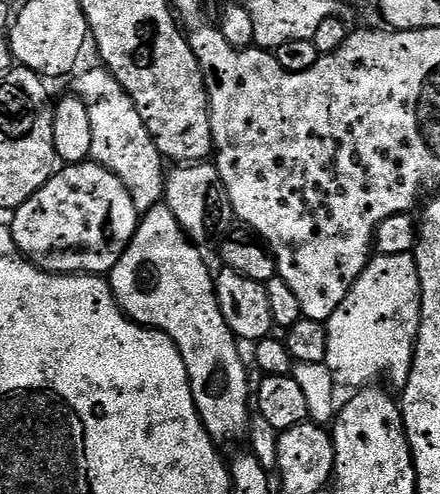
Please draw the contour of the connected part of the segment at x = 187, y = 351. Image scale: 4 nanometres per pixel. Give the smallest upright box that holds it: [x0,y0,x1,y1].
[109,205,253,441]

